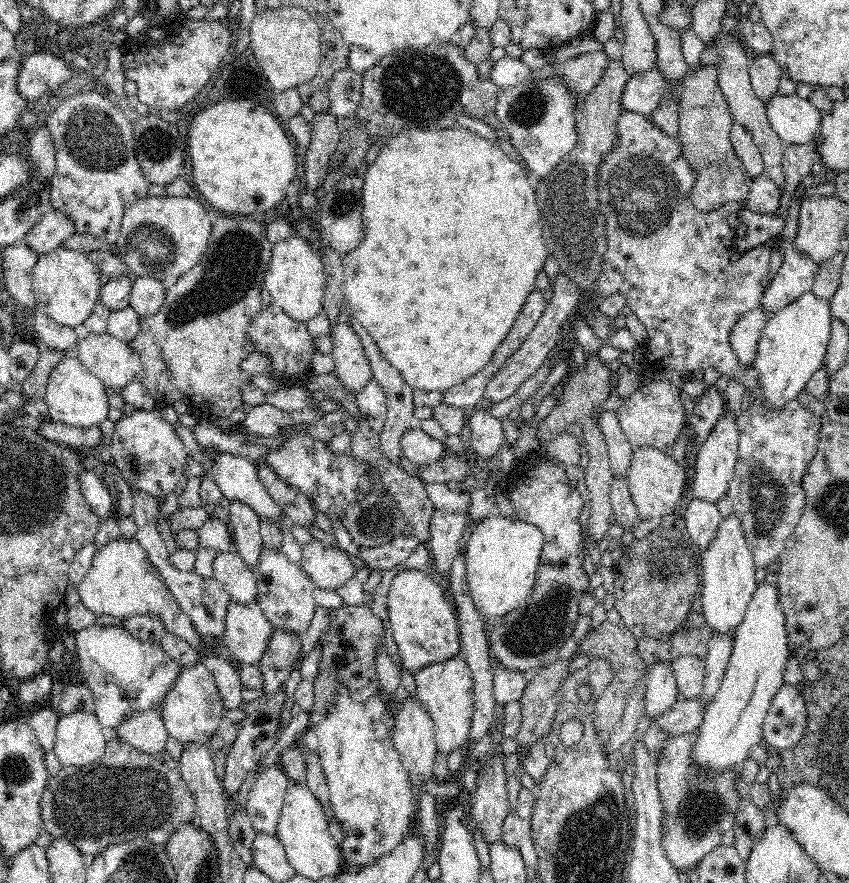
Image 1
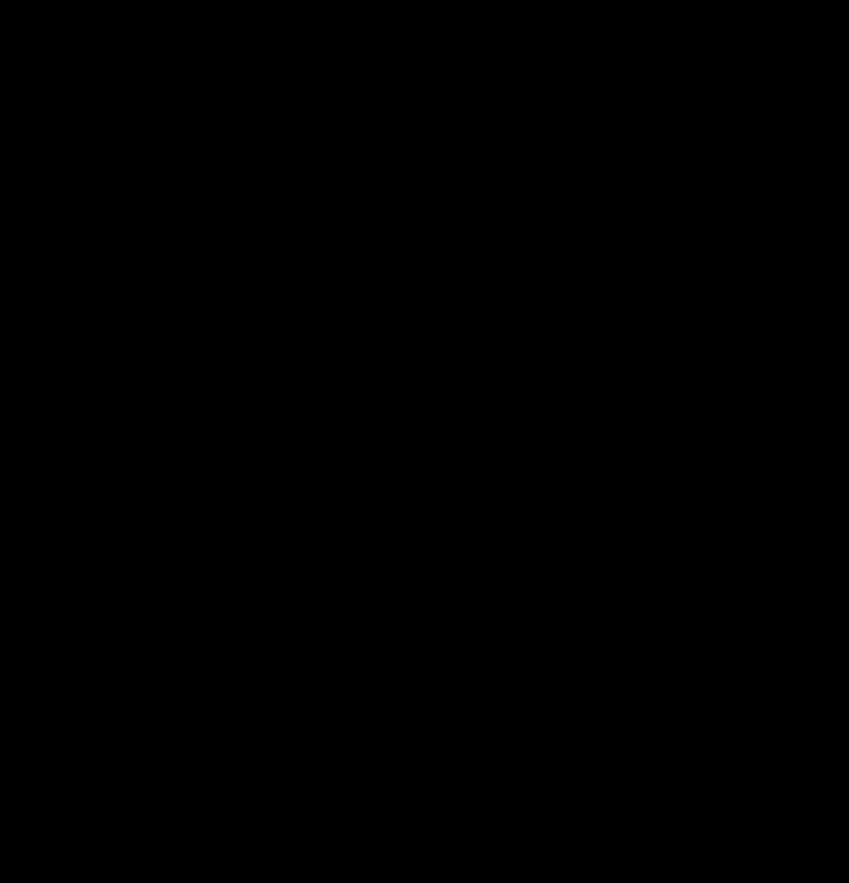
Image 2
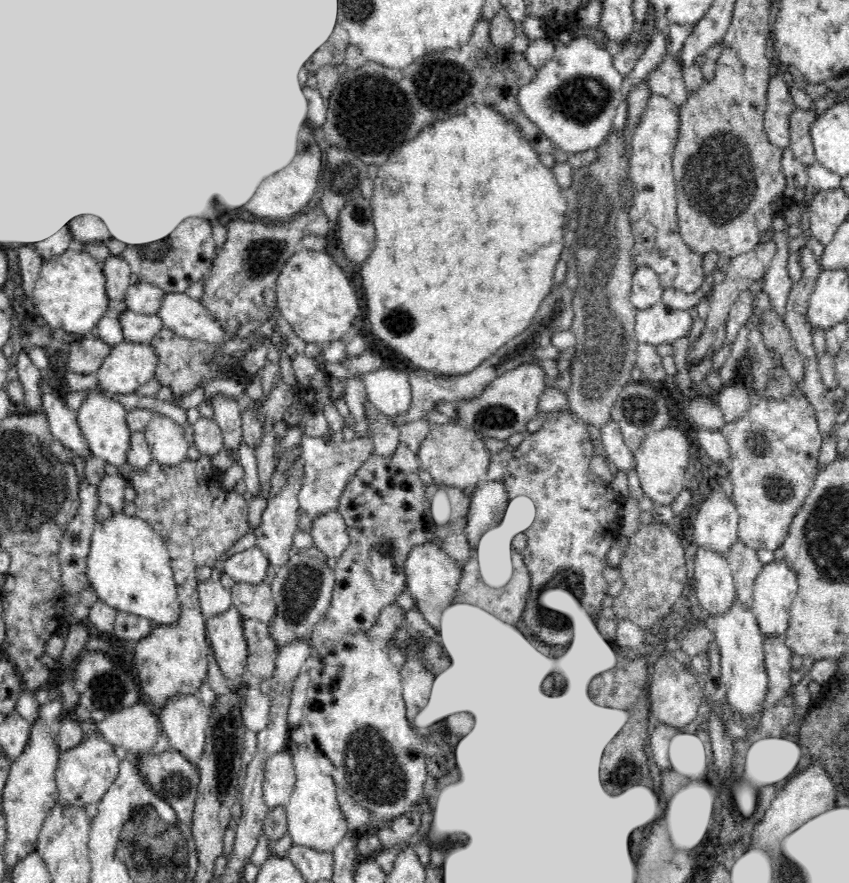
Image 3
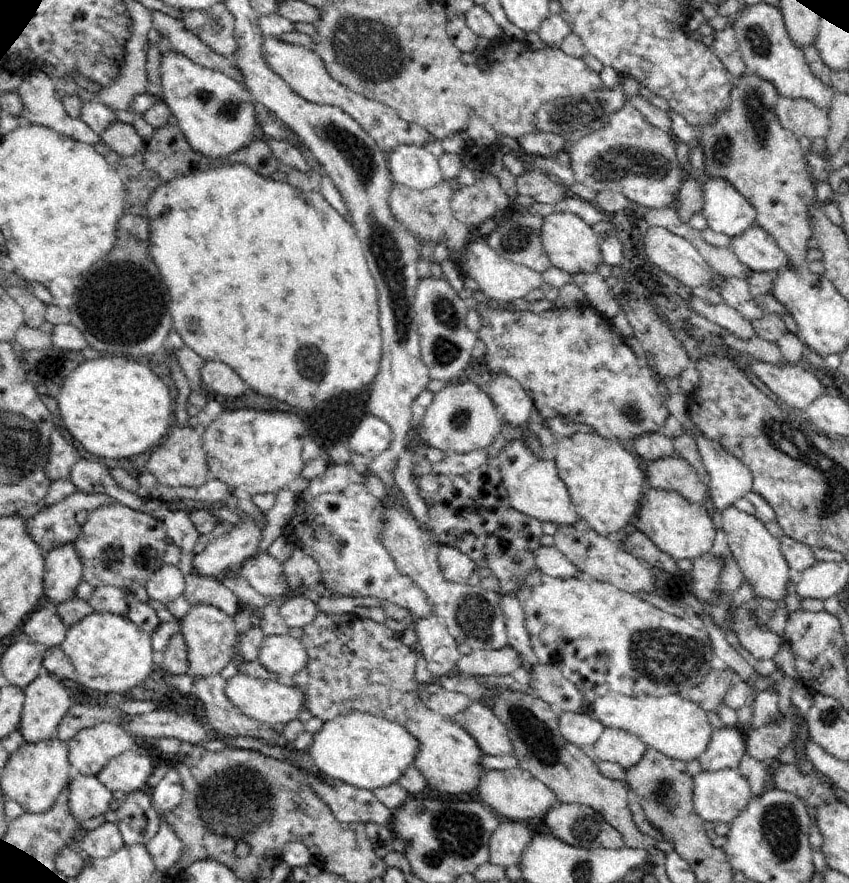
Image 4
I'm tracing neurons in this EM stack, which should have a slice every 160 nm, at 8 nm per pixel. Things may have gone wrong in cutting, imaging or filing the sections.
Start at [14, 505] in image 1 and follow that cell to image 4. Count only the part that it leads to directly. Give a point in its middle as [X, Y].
[239, 794]

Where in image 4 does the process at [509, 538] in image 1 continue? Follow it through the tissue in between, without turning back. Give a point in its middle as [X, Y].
[603, 477]

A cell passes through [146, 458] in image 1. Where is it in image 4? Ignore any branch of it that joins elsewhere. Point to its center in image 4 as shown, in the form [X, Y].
[282, 654]

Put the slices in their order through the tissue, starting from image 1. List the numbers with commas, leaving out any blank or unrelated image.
1, 3, 4

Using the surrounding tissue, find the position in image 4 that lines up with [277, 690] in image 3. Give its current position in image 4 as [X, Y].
[552, 701]

